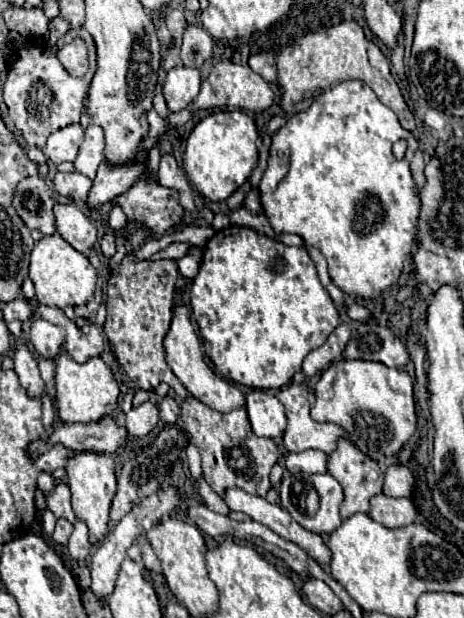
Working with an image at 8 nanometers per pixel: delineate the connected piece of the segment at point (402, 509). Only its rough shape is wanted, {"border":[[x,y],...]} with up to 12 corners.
{"border":[[378,494],[368,516],[386,528],[402,528],[416,520],[410,498]]}

